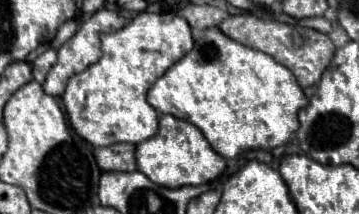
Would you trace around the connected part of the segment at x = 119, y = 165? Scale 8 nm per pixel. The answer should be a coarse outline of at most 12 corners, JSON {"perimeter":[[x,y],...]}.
{"perimeter":[[135,145],[95,149],[103,171],[135,171]]}

